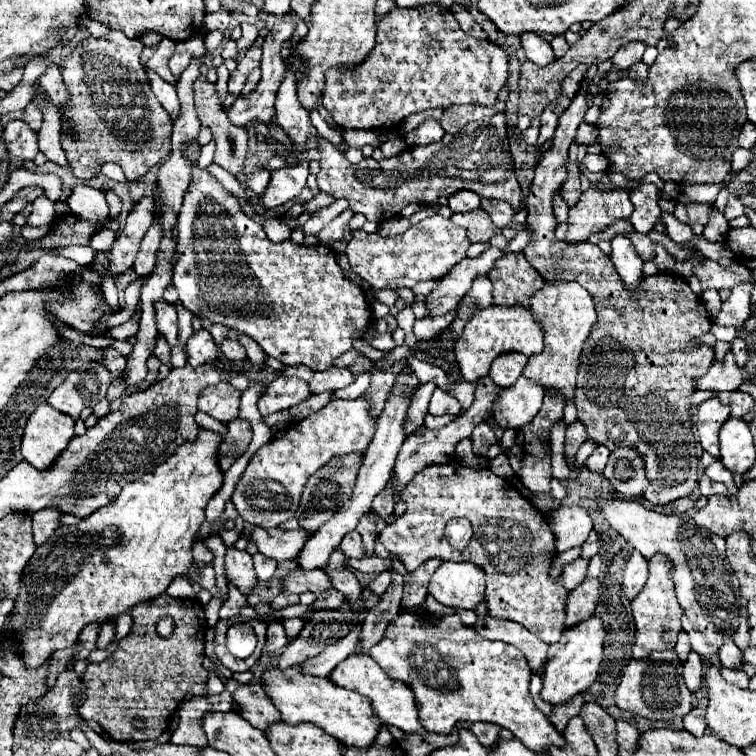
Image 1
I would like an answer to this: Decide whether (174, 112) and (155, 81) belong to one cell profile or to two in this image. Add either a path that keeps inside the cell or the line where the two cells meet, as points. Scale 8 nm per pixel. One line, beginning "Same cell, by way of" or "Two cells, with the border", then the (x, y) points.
Same cell, by way of (165, 96)

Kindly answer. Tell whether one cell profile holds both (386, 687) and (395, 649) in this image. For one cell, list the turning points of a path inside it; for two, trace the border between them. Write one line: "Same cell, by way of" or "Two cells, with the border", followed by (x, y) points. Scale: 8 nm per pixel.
Two cells, with the border (368, 654), (372, 657), (372, 660), (375, 660), (384, 669), (384, 672), (388, 673), (390, 678), (407, 682), (412, 687), (416, 695), (418, 712)

